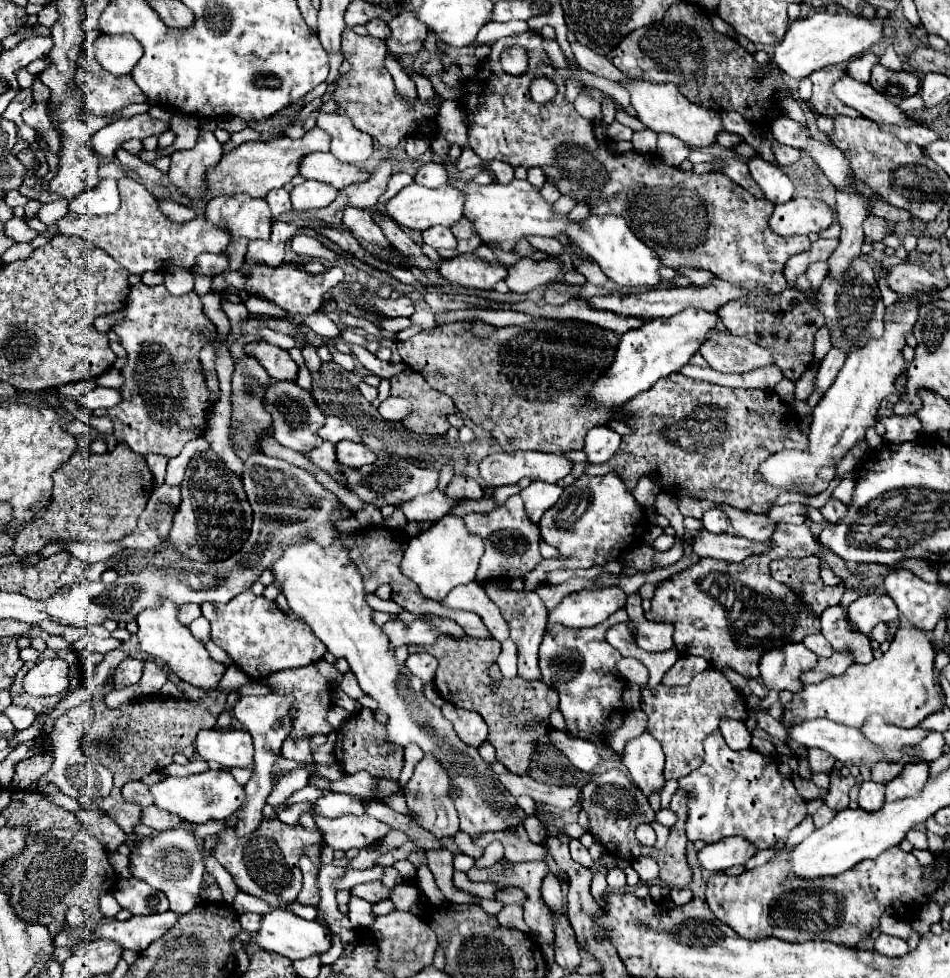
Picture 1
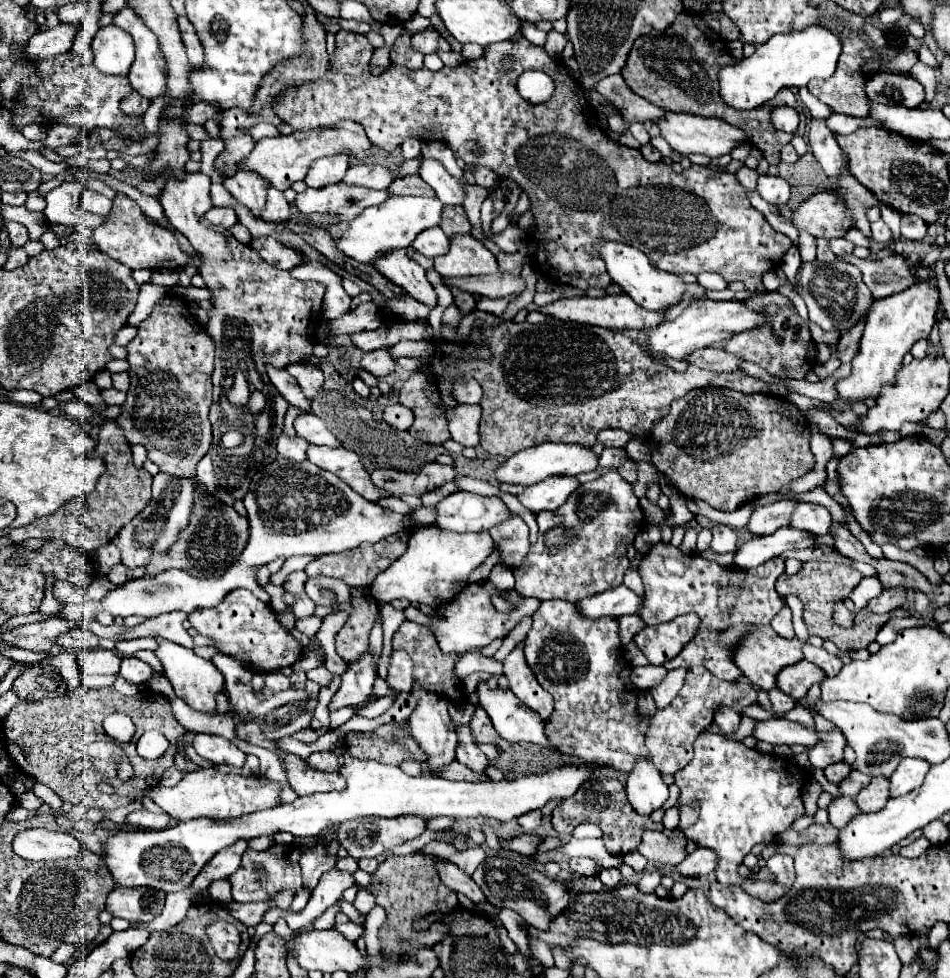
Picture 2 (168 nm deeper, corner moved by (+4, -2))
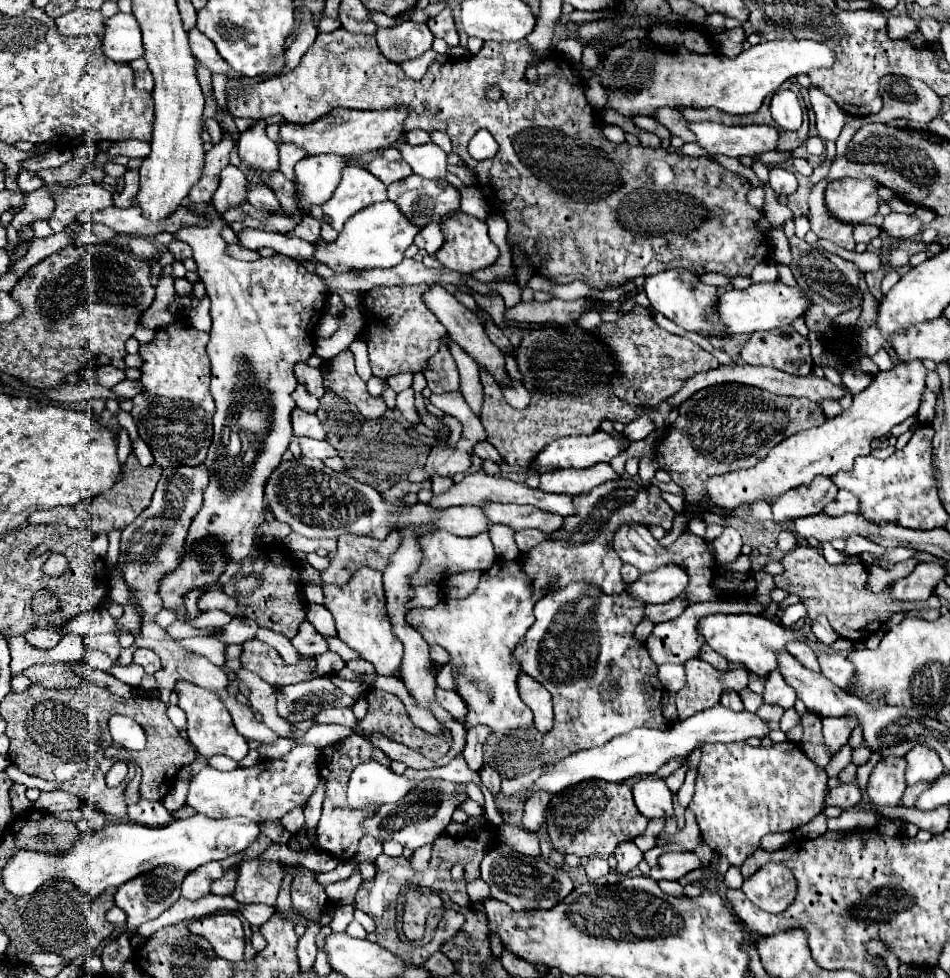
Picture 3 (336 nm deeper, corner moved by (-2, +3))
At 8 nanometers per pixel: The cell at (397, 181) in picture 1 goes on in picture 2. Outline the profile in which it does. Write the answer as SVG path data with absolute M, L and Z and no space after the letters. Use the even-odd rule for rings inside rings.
M334 183L328 187L312 189L298 193L294 205L300 213L332 213L336 219L354 219L360 211L372 205L380 205L386 201L388 189L360 189L360 187L346 187L344 183Z

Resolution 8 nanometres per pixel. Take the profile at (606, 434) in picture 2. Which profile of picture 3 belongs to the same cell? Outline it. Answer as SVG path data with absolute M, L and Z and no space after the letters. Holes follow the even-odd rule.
M638 416L638 418L634 418L634 420L626 426L624 436L626 436L630 442L644 440L654 428L656 428L656 424L654 424L652 418L648 418L648 416Z

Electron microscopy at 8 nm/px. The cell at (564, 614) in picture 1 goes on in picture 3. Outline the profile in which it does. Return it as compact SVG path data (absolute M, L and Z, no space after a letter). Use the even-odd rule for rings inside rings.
M668 564L660 566L650 574L642 574L630 584L630 594L640 598L644 604L664 604L680 596L688 586L688 572L682 566Z

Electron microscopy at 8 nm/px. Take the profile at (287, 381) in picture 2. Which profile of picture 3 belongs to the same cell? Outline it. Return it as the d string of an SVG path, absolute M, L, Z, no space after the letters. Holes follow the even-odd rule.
M298 386L292 392L292 398L294 398L296 406L302 408L304 412L316 412L316 408L318 408L318 398L312 398L312 394L308 394L302 386Z

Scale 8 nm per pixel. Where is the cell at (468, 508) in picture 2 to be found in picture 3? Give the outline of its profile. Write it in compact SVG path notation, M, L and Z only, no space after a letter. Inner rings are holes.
M492 504L484 506L492 524L506 524L514 530L536 528L540 532L552 534L552 530L560 530L564 526L564 518L552 512L544 512L536 506L518 506L518 504Z

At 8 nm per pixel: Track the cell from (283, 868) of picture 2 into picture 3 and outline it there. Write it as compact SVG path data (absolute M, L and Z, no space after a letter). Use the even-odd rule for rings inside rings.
M244 860L244 862L240 862L236 890L232 896L240 904L276 906L282 874L284 874L282 864L278 864L278 862Z

